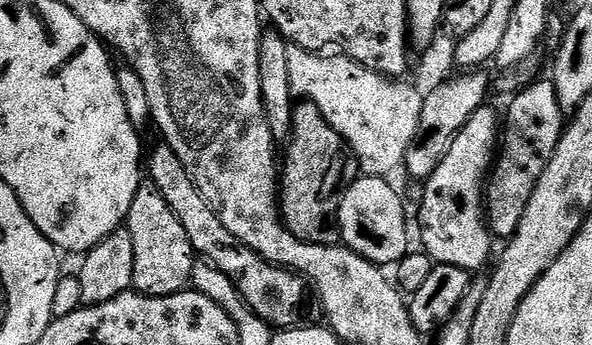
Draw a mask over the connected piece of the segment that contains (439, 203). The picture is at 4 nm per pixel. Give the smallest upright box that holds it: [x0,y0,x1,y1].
[420,103,502,271]

